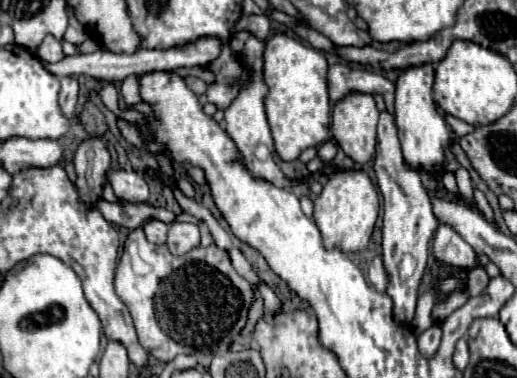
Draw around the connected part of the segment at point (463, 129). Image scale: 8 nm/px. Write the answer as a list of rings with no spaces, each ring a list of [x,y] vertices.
[[[446,115],[444,117],[446,121],[448,121],[448,125],[458,133],[458,137],[462,137],[462,135],[468,135],[474,127],[472,125],[468,125],[468,123],[464,123],[462,119],[456,119],[456,117],[452,117],[452,115]]]

